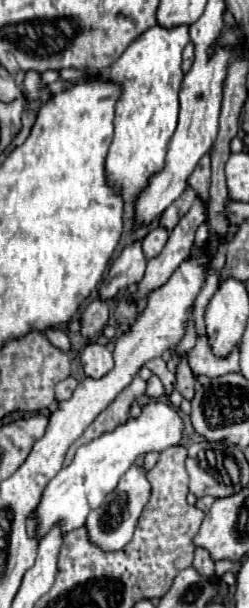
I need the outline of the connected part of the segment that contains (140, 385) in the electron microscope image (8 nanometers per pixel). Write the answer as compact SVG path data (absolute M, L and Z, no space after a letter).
M135 377L135 379L131 381L131 385L129 385L105 411L101 411L101 413L97 415L97 419L87 427L87 431L69 447L67 457L65 457L65 465L71 463L77 447L93 441L93 439L99 437L101 433L107 433L107 431L115 429L117 425L125 423L125 421L129 419L129 407L133 405L133 401L135 401L139 395L145 393L145 387L147 387L147 383L145 383L141 377Z

